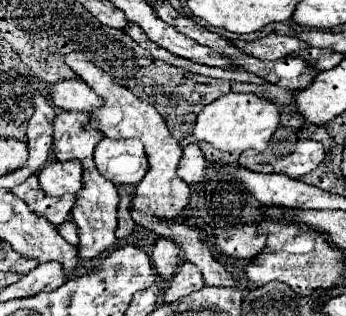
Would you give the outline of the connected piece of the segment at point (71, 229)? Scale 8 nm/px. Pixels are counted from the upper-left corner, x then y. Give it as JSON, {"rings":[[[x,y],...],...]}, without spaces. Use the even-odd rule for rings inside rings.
{"rings":[[[65,222],[58,227],[59,233],[71,245],[79,245],[78,229],[73,222]]]}

